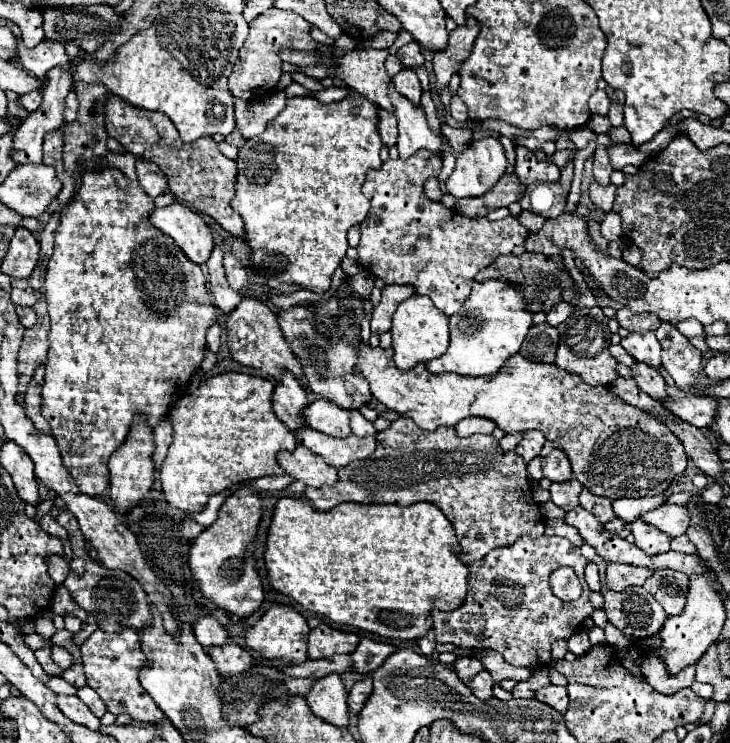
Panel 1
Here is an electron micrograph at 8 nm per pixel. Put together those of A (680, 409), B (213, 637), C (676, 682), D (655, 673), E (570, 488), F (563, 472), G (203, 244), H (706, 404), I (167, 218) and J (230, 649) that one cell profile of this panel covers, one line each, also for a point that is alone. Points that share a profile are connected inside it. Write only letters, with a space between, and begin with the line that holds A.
A H
B
C D
E
F
G I
J

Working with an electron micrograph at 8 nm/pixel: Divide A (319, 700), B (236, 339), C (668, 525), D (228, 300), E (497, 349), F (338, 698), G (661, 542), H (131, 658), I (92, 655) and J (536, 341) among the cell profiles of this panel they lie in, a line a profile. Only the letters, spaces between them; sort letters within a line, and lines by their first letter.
A F
B
C
D
E
G
H I
J

